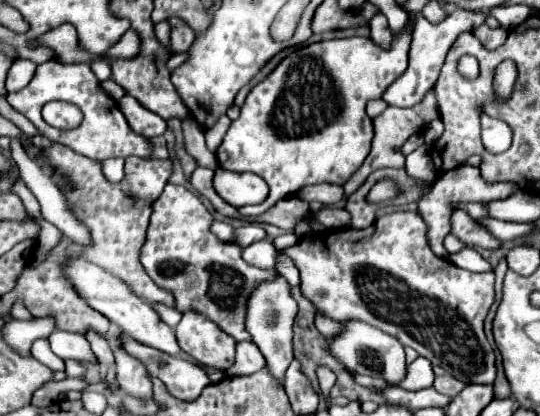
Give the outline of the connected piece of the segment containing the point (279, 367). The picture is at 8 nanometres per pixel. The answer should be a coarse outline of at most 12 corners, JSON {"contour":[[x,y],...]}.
{"contour":[[278,273],[248,297],[246,329],[284,381],[298,305]]}

